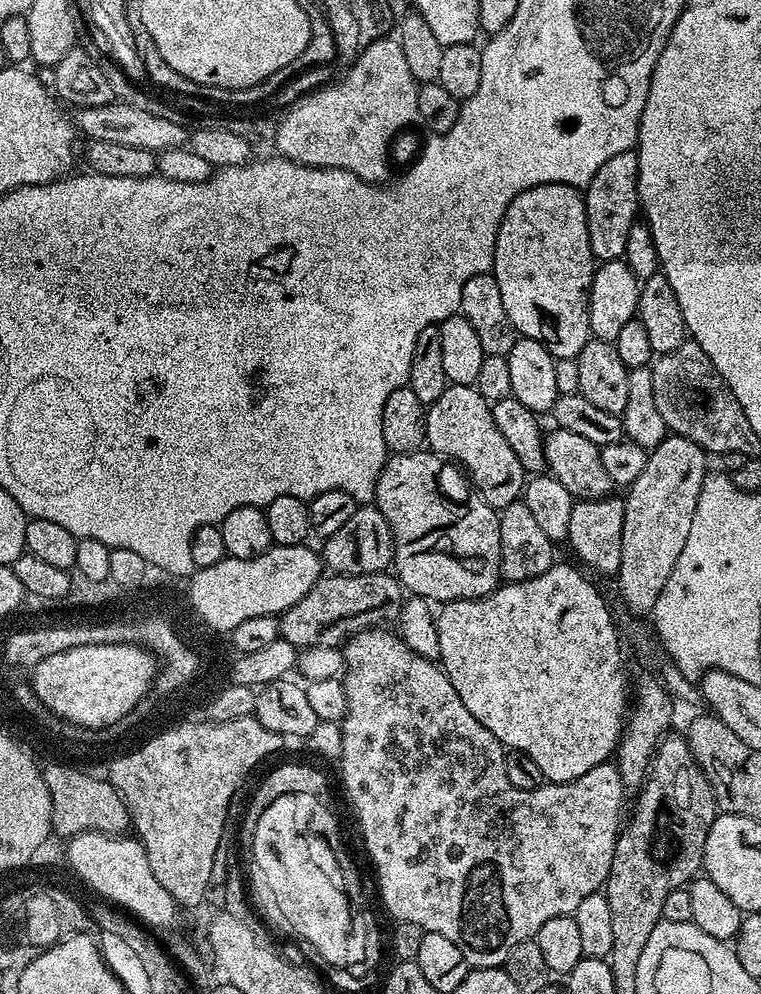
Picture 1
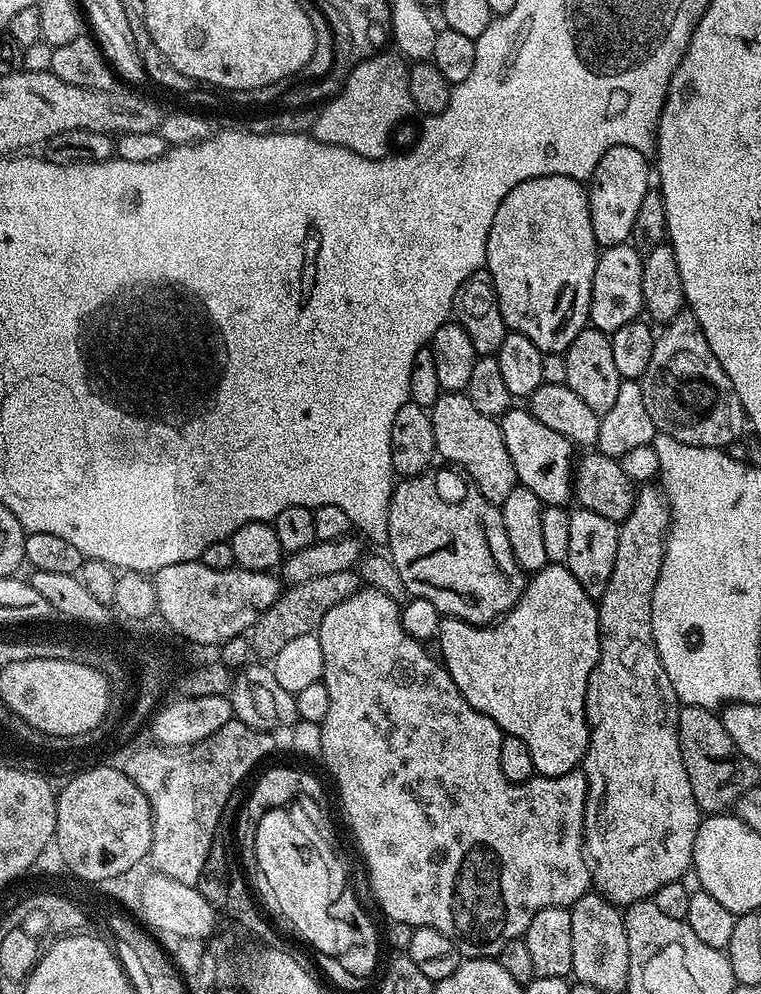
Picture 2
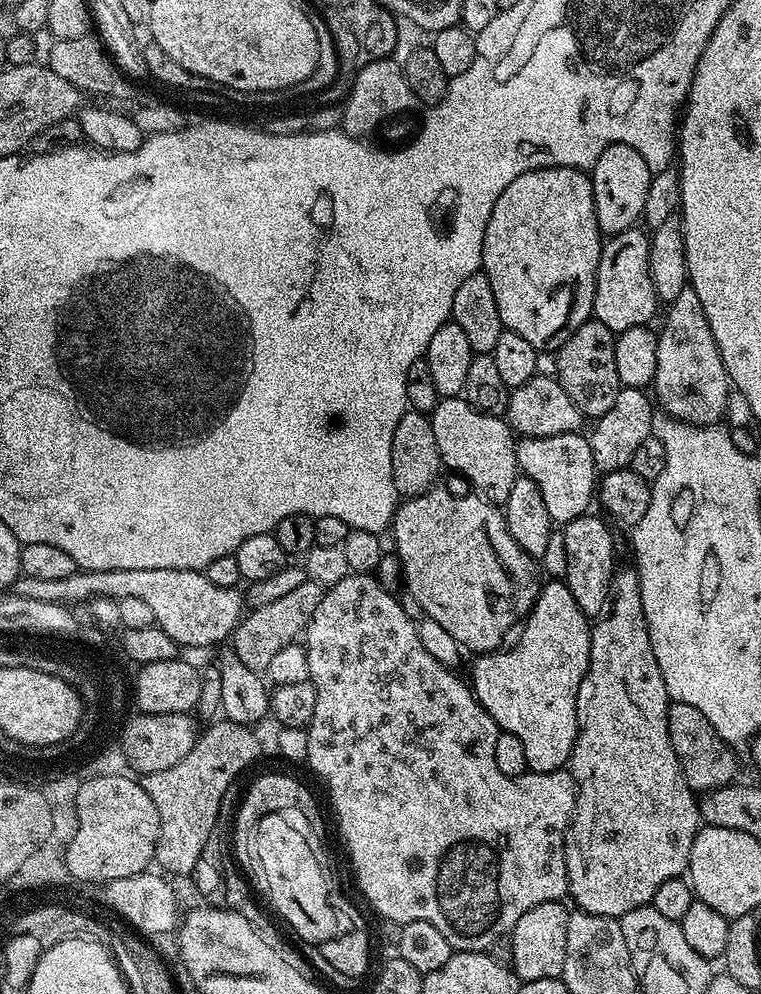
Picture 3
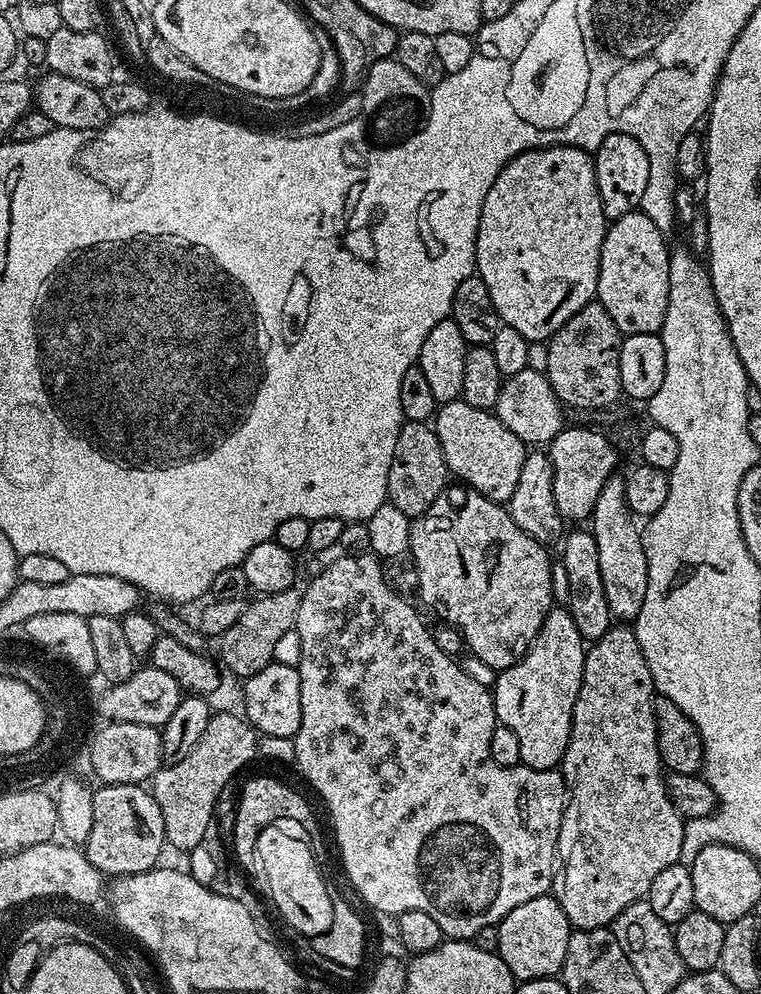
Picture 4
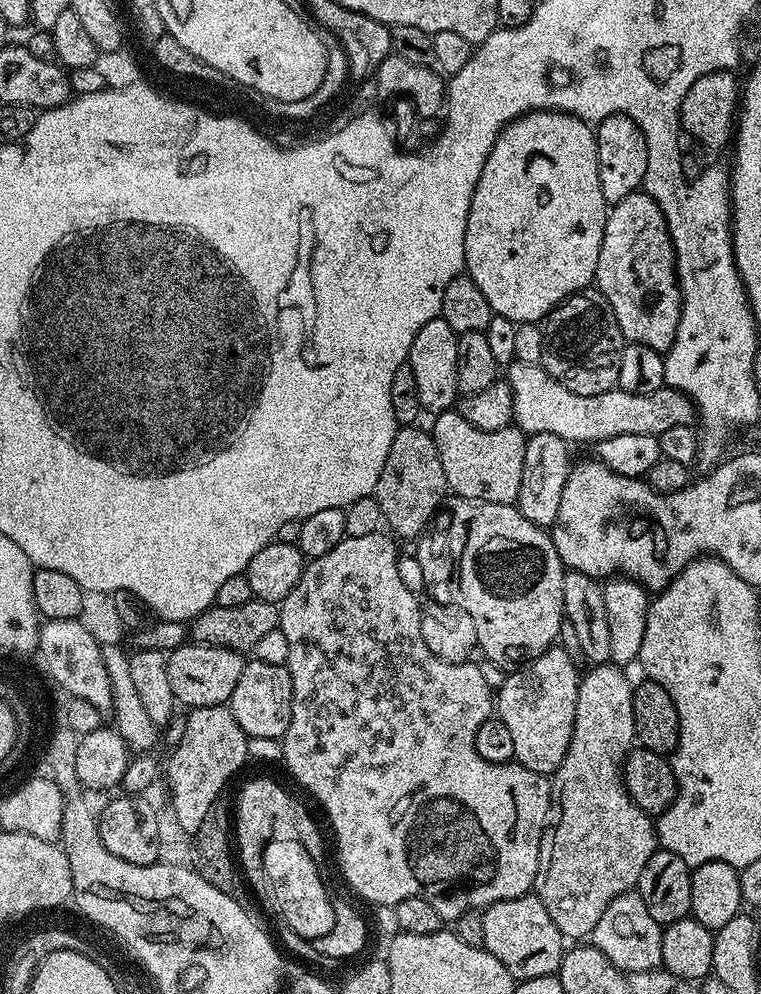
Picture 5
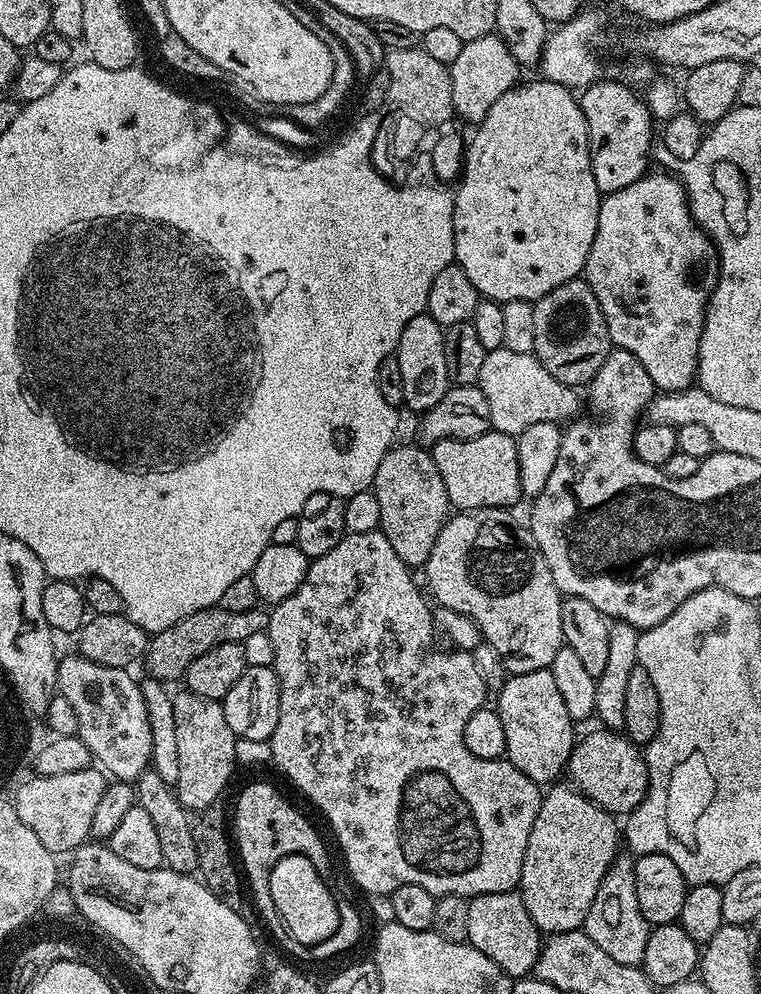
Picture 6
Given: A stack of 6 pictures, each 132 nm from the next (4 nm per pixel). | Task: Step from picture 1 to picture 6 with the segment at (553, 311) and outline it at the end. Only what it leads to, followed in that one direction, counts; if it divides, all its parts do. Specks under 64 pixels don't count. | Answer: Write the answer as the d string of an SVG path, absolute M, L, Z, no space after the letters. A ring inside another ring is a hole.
M543 78L532 80L529 84L517 83L516 87L506 90L494 106L480 120L476 142L470 146L468 166L460 179L459 188L454 193L452 201L452 221L454 222L455 263L466 270L466 278L474 282L477 292L486 300L495 300L498 304L514 302L515 300L540 300L550 290L562 286L562 282L577 279L586 266L586 258L590 254L590 246L594 246L594 234L598 230L598 210L602 193L598 190L598 182L594 182L594 170L590 166L590 146L588 145L588 127L586 118L580 109L580 101L574 95L573 89L564 88L558 82L550 82Z

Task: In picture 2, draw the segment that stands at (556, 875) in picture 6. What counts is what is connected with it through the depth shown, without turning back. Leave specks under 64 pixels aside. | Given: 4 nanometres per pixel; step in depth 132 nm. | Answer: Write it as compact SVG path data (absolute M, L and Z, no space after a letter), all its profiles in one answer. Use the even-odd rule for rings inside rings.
M644 486L637 491L636 501L630 514L619 525L618 558L614 558L614 574L610 574L610 586L601 594L598 607L600 609L600 657L588 679L588 714L591 728L588 734L588 752L582 761L582 771L588 783L588 797L584 807L584 855L590 861L592 869L592 884L603 895L607 896L617 906L636 904L639 900L655 897L662 886L675 880L683 881L684 875L689 875L692 868L692 851L694 838L698 834L698 826L702 813L694 798L694 790L690 790L690 778L686 774L686 766L682 762L682 750L678 742L678 718L680 717L681 702L674 694L674 686L658 658L658 650L652 633L652 599L654 586L658 582L658 574L664 561L664 546L668 538L668 530L672 522L672 509L665 489L658 486Z

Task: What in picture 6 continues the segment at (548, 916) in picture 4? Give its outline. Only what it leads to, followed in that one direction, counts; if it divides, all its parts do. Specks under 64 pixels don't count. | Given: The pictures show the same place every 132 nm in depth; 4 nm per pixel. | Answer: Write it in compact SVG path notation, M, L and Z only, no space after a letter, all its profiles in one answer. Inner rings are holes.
M519 891L482 894L468 900L470 911L466 914L467 943L482 950L490 962L494 962L504 973L513 978L524 978L535 969L542 943L540 927L530 918L526 902L522 902Z

